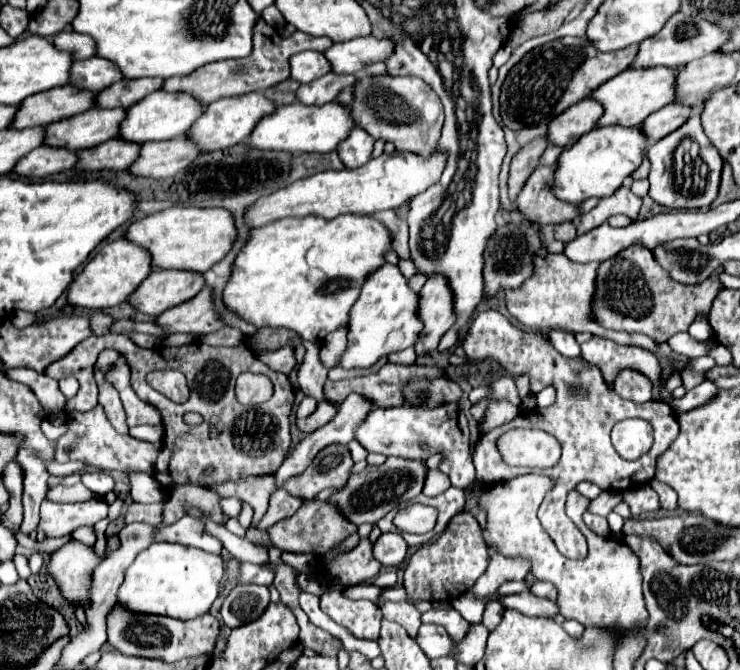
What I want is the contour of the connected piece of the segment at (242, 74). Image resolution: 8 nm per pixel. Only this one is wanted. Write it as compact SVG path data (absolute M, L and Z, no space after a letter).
M262 18L254 26L254 46L250 56L236 58L236 60L220 60L210 62L208 66L202 66L200 70L194 70L188 74L188 78L168 78L164 80L162 90L164 92L186 92L192 98L196 98L200 104L210 104L226 96L240 96L248 92L264 92L266 88L286 80L288 74L288 58L302 50L326 50L332 44L326 36L308 36L300 30L296 30L290 38L280 38L274 28L270 28Z

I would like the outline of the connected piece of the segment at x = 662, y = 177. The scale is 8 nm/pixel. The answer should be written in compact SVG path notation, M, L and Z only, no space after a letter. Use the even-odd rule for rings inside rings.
M700 112L698 114L690 114L690 118L672 134L664 136L662 140L658 140L650 150L648 150L648 158L650 158L650 192L648 196L658 202L660 206L666 208L706 208L714 202L714 198L718 196L718 188L720 188L720 174L722 174L722 158L718 154L718 150L712 146L712 142L708 140L708 136L704 134L702 122L700 122ZM690 140L692 144L698 146L698 154L690 156L690 150L684 150L684 158L678 164L676 160L676 148L684 142Z

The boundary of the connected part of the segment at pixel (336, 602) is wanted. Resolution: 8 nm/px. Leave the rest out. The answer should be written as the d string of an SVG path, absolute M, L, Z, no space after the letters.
M328 588L320 597L320 607L356 638L378 640L383 617L381 609L372 601L350 600L344 598L338 588Z

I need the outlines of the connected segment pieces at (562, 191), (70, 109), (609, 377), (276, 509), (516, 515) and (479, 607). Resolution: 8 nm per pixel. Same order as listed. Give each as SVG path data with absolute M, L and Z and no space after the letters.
M606 126L594 128L582 134L572 146L564 148L558 158L558 166L554 170L552 192L558 200L568 204L582 204L588 198L604 198L612 196L622 180L630 176L642 162L646 140L640 128L624 128L624 126Z
M58 86L56 90L46 90L44 94L32 94L26 98L10 124L14 130L46 126L56 120L64 120L82 114L94 106L94 94L74 86Z
M594 336L592 340L582 344L582 358L596 364L602 370L604 380L608 384L612 384L614 378L622 370L636 370L636 372L644 374L654 384L652 398L654 400L664 400L662 392L660 392L662 366L660 366L658 358L652 352L648 352L644 348L634 348L634 346L620 346L612 340Z
M278 488L278 490L270 496L270 506L268 506L264 518L256 524L256 528L258 528L258 530L270 528L272 524L276 524L276 522L292 516L292 514L300 508L300 504L302 504L300 498L292 498L284 488Z
M526 474L504 482L482 484L478 494L478 506L486 512L486 528L482 528L482 536L488 546L492 546L498 554L508 558L524 558L530 562L530 576L536 580L552 582L558 590L556 606L564 618L574 618L582 626L602 626L608 628L618 624L626 630L634 628L642 620L646 620L648 612L644 608L642 598L642 574L638 568L638 558L630 550L624 540L618 538L602 538L588 530L582 522L582 514L586 512L588 498L570 492L566 502L566 516L578 526L578 530L588 540L588 556L584 560L568 560L564 558L552 538L542 528L536 518L538 506L544 500L544 494L552 488L552 480L542 474Z
M462 594L458 600L452 600L452 608L456 608L468 624L478 624L478 622L482 622L484 604L490 600L496 600L496 596L498 594L492 594L490 598L486 598L482 602L482 600L474 600L470 594Z

